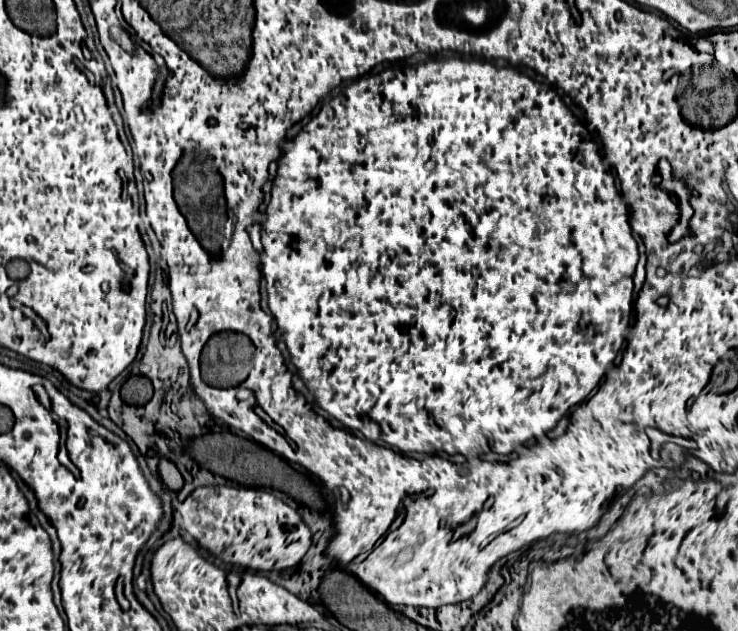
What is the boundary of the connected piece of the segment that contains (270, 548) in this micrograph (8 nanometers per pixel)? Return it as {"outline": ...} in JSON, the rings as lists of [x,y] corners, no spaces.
{"outline":[[[204,485],[194,489],[180,505],[184,529],[198,545],[226,563],[254,571],[282,571],[294,567],[308,551],[312,533],[292,507],[282,499],[248,487]]]}

